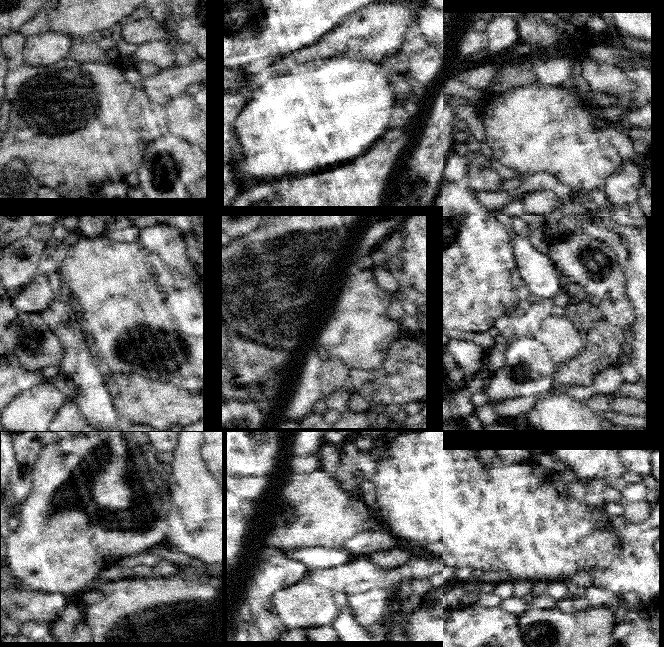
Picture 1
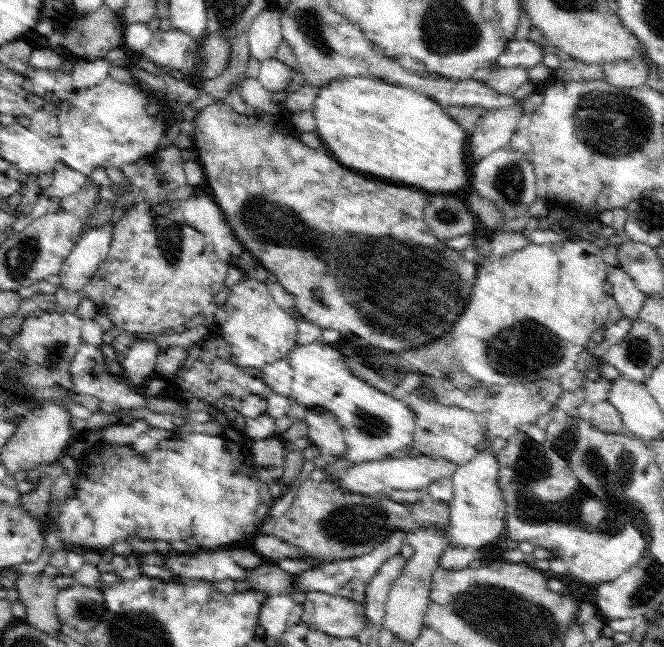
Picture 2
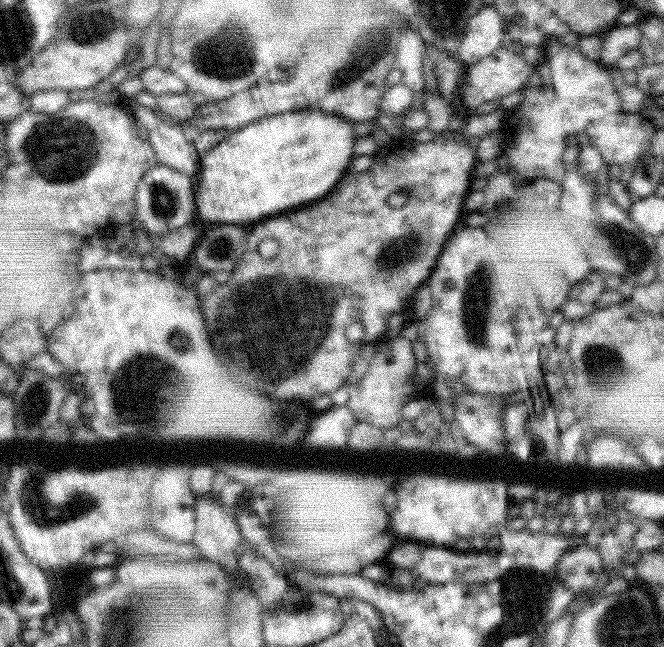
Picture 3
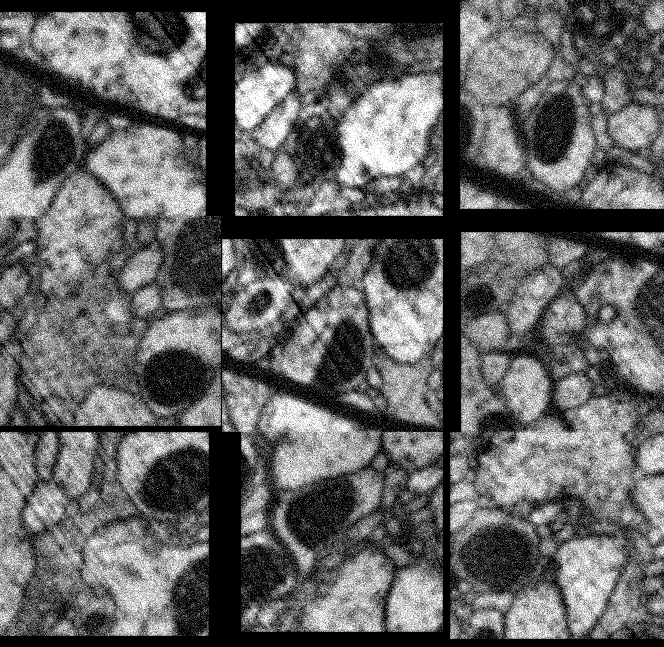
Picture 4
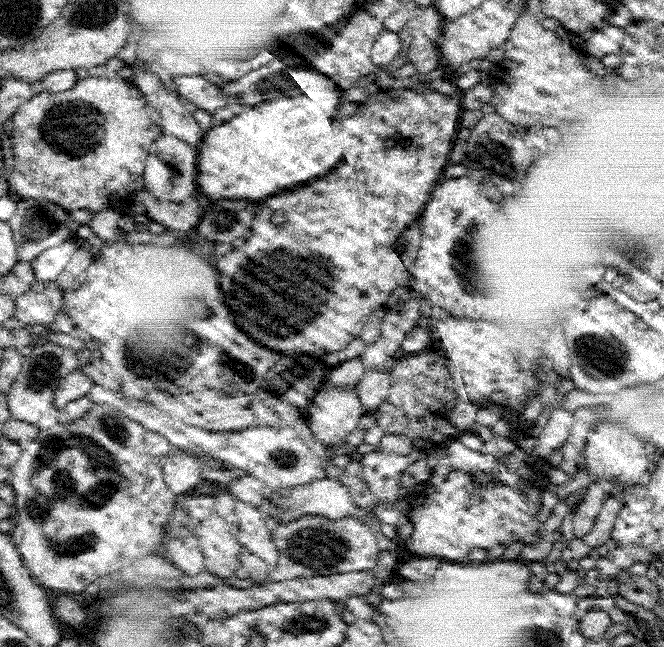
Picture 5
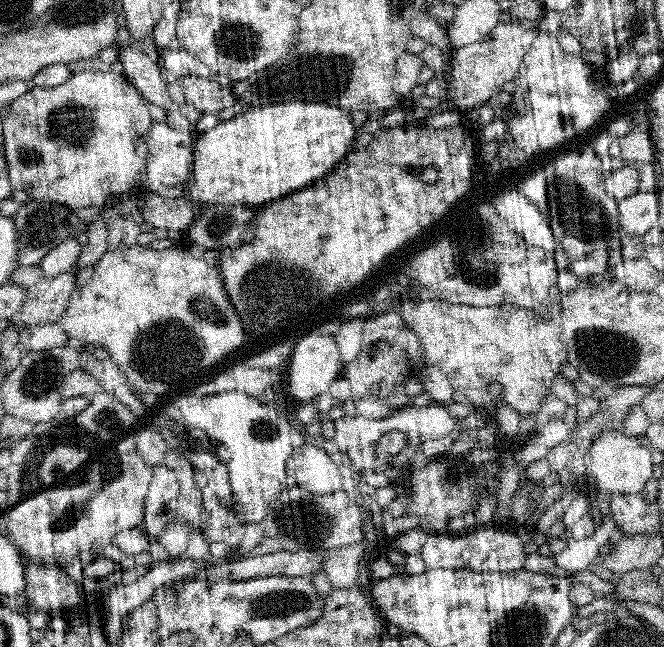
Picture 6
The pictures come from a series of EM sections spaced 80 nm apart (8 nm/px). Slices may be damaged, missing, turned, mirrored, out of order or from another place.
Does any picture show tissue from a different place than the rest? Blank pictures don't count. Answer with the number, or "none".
4

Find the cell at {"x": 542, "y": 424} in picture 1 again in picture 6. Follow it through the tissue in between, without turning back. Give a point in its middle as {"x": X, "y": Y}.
{"x": 619, "y": 464}

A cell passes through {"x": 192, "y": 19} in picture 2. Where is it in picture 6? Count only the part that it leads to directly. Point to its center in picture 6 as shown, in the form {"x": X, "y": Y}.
{"x": 473, "y": 21}

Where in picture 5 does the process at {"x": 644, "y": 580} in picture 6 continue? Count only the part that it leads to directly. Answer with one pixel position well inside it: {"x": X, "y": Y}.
{"x": 643, "y": 591}

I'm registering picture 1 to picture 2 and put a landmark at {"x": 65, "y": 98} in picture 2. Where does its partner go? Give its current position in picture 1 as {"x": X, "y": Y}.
{"x": 573, "y": 92}

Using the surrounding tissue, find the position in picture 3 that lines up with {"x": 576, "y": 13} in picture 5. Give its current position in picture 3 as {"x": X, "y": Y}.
{"x": 586, "y": 12}

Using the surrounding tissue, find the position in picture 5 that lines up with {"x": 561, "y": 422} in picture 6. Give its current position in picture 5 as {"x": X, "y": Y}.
{"x": 564, "y": 425}

